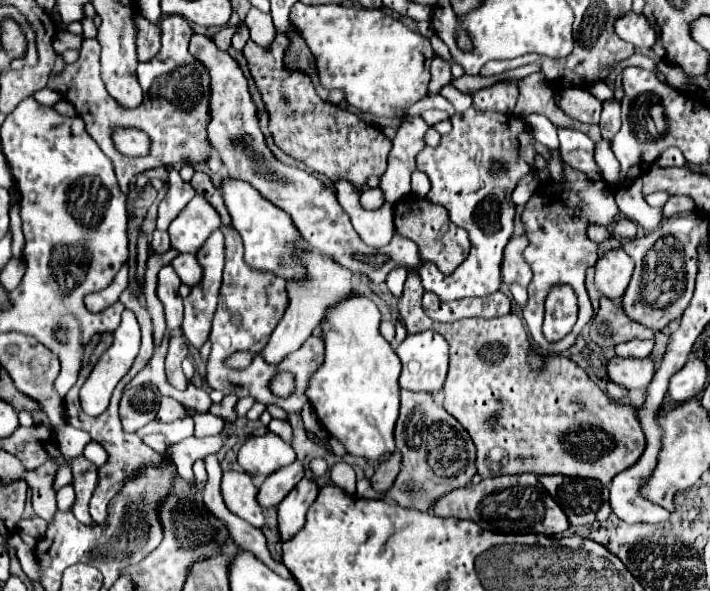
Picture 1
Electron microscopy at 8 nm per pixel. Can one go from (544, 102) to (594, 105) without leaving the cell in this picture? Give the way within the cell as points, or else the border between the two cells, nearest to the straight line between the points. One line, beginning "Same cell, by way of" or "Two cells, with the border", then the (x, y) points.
Two cells, with the border (555, 88), (554, 93), (556, 104), (570, 118), (573, 118), (574, 120), (586, 124), (599, 124)

